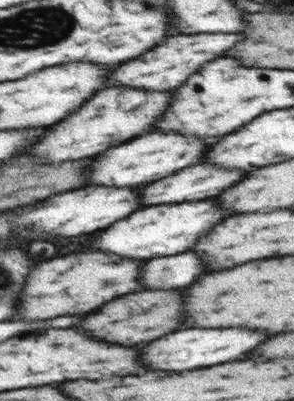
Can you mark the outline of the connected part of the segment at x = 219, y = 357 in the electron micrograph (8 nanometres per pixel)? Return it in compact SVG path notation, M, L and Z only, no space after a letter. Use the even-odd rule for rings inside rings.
M186 329L186 331L176 331L168 333L156 341L150 341L144 345L144 351L140 351L144 363L148 369L162 369L162 371L188 371L188 369L200 369L200 367L210 367L218 365L224 361L234 361L238 359L238 353L244 355L252 351L252 347L260 345L266 341L268 335L264 333L252 333L250 329Z

